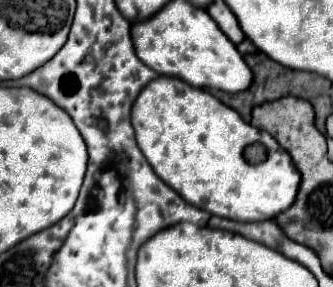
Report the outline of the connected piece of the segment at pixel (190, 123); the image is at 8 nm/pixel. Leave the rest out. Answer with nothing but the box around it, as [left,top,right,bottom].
[131,78,301,222]

